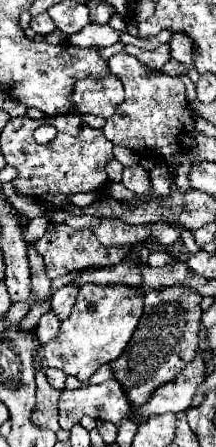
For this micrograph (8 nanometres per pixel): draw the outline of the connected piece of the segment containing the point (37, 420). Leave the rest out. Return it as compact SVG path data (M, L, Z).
M37 357L37 407L33 411L31 421L39 427L47 427L51 431L59 431L57 423L57 403L59 403L59 393L55 391L47 379L45 379L45 369L41 367L41 359Z

